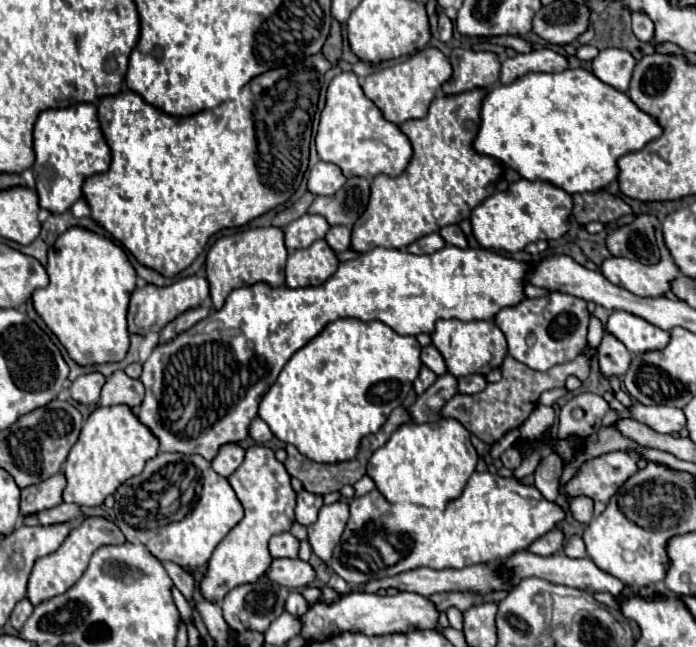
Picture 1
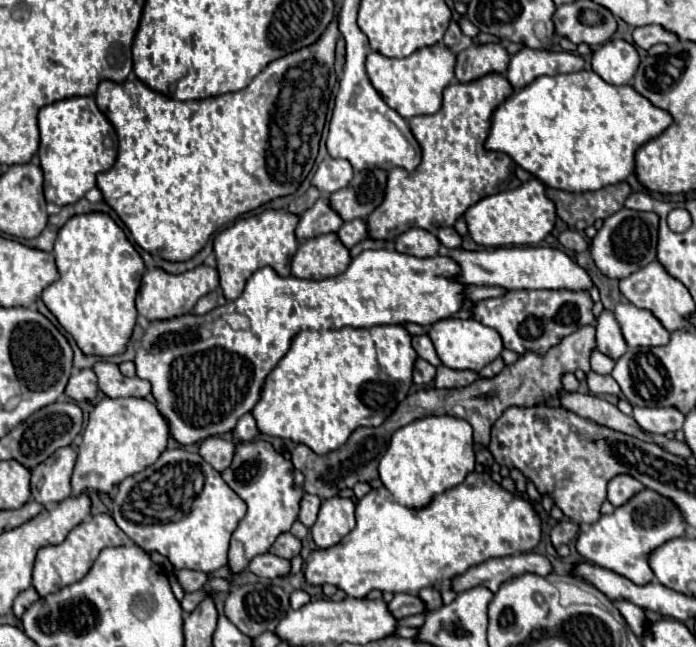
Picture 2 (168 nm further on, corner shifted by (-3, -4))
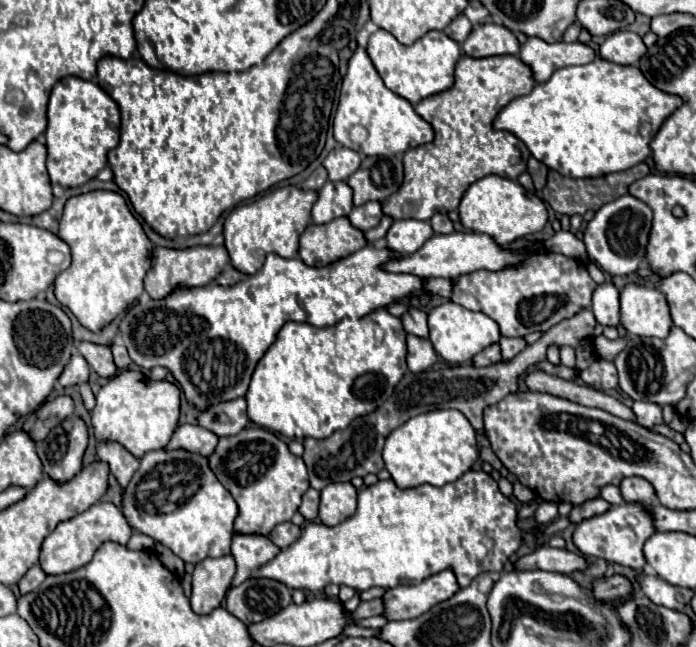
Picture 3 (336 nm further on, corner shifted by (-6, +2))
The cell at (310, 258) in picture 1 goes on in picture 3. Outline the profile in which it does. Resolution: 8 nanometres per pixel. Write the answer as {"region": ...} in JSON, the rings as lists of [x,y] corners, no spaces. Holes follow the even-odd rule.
{"region":[[[342,216],[328,224],[310,224],[300,236],[300,258],[308,266],[322,268],[362,250],[366,244],[364,234]]]}

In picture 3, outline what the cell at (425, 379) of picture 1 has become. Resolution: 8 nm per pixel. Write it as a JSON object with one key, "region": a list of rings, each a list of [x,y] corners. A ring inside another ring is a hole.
{"region":[[[408,336],[408,370],[418,374],[432,368],[432,364],[438,360],[436,350],[428,340],[420,340],[418,336]]]}

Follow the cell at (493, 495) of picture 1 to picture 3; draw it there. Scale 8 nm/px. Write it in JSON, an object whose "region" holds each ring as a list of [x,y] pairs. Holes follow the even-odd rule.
{"region":[[[468,470],[456,482],[450,482],[442,488],[422,484],[418,488],[400,490],[392,480],[366,486],[358,494],[358,510],[352,518],[334,528],[308,522],[302,528],[302,536],[266,566],[258,568],[256,576],[280,580],[292,590],[322,590],[326,584],[344,584],[362,592],[372,586],[388,590],[404,584],[418,584],[442,570],[452,570],[460,588],[464,588],[482,572],[502,572],[508,558],[520,546],[522,530],[518,528],[516,504],[500,492],[490,474],[482,470]]]}

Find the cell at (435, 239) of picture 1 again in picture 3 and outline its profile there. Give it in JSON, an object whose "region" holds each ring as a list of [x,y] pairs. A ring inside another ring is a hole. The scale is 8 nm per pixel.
{"region":[[[396,220],[386,234],[388,248],[396,254],[412,254],[424,246],[426,240],[434,236],[430,222],[422,220]]]}

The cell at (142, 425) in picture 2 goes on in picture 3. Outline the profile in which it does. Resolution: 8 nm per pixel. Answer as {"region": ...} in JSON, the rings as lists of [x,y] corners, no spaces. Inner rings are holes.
{"region":[[[120,372],[108,380],[96,394],[96,406],[92,410],[92,430],[98,442],[118,442],[132,456],[142,458],[150,450],[164,448],[176,426],[180,414],[180,388],[170,382],[146,382],[140,372]]]}

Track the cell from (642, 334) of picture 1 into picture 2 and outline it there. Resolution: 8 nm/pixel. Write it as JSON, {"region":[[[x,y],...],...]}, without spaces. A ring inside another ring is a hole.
{"region":[[[621,302],[615,306],[615,318],[629,346],[665,346],[669,342],[669,332],[649,310]]]}

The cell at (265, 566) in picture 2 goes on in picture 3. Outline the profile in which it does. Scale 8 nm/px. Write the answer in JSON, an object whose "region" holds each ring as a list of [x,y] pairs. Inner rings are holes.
{"region":[[[234,534],[232,538],[232,556],[236,560],[236,576],[232,586],[242,584],[248,580],[248,570],[258,570],[260,566],[268,564],[280,548],[276,548],[266,536],[248,536],[248,534]]]}

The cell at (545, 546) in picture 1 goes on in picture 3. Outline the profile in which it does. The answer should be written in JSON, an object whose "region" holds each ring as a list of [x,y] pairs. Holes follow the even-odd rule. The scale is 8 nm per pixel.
{"region":[[[602,498],[588,500],[588,502],[580,504],[580,506],[574,506],[572,512],[570,512],[570,516],[568,516],[568,520],[570,520],[572,524],[580,524],[582,520],[588,520],[588,518],[592,518],[592,516],[604,514],[608,508],[610,508],[610,504],[608,504],[606,500],[602,500]]]}

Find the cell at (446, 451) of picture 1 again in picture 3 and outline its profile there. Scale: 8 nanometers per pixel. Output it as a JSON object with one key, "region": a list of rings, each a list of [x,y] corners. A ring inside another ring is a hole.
{"region":[[[432,410],[414,416],[392,430],[384,444],[384,464],[398,488],[416,488],[422,484],[444,486],[468,472],[476,458],[476,432],[468,424],[468,418],[456,410]]]}

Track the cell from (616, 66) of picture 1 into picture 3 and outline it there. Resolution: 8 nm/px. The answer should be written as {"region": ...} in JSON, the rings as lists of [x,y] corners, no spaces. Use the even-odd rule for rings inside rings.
{"region":[[[614,32],[606,36],[600,44],[600,58],[620,64],[620,66],[634,66],[644,56],[646,46],[636,32]]]}

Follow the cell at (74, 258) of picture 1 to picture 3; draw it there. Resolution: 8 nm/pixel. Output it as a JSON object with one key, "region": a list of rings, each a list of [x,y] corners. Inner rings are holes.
{"region":[[[106,190],[70,198],[64,206],[58,236],[70,246],[72,264],[56,276],[56,300],[66,304],[84,328],[100,332],[144,292],[142,280],[150,268],[154,246],[146,238],[142,224],[130,212],[126,200]]]}

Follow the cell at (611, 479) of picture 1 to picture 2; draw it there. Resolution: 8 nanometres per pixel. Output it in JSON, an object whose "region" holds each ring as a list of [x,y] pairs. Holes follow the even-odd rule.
{"region":[[[615,476],[611,482],[609,482],[609,492],[607,492],[607,498],[613,506],[623,506],[629,498],[633,498],[633,494],[641,492],[643,490],[643,484],[637,482],[633,476]]]}

